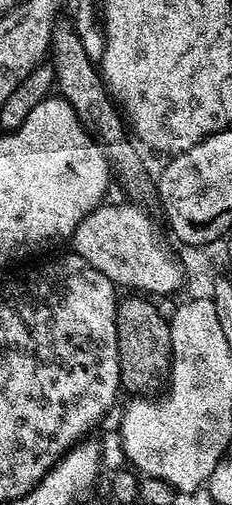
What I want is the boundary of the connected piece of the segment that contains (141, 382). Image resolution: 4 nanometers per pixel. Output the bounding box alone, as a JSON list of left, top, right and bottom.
[117,294,173,394]

